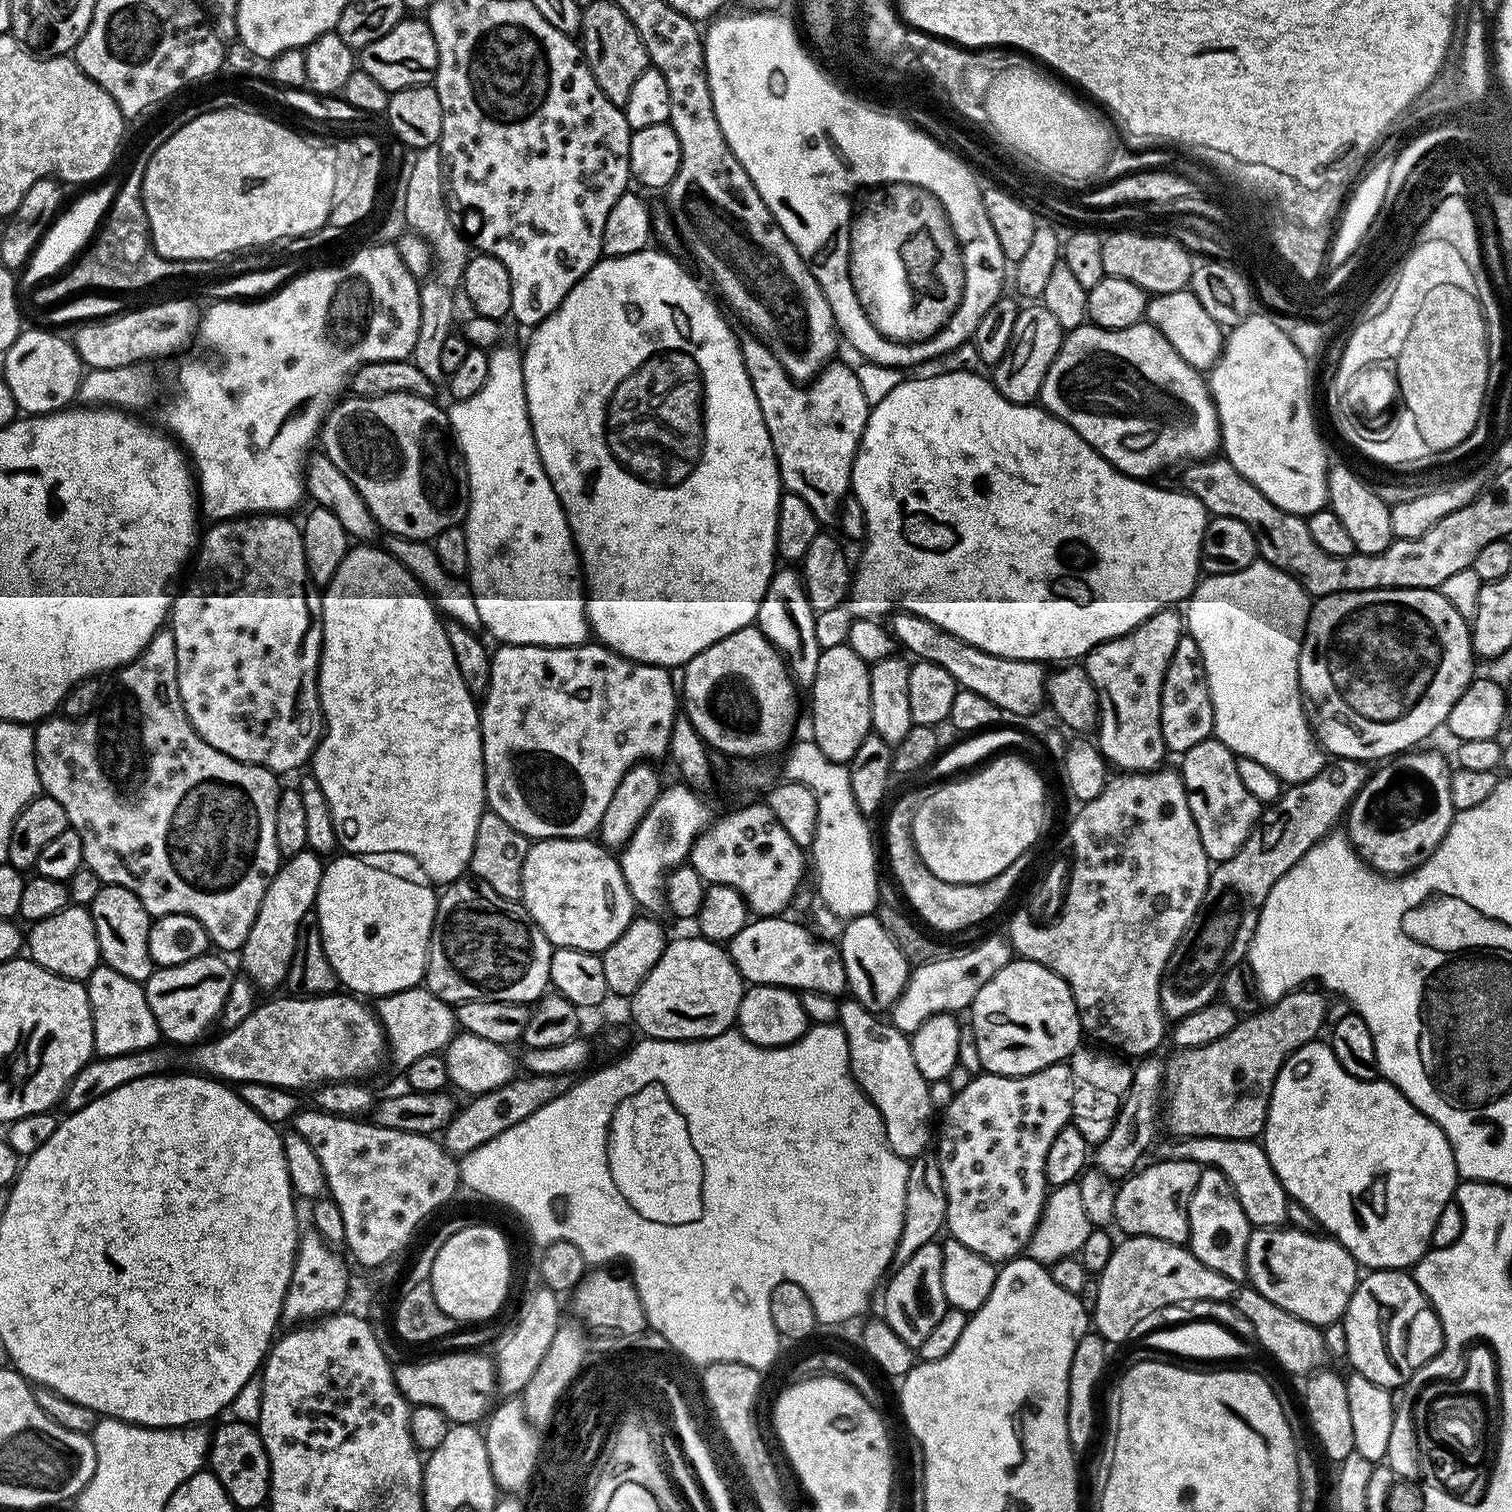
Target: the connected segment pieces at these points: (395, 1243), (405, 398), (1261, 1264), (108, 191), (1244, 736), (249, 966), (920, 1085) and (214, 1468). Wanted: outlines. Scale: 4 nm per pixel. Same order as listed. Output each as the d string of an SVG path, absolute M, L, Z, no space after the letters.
M301 1111L295 1117L294 1131L310 1142L310 1150L314 1150L314 1154L318 1154L318 1162L322 1162L328 1183L327 1195L336 1203L338 1210L342 1210L343 1243L348 1244L353 1258L365 1264L364 1268L368 1270L396 1258L415 1234L416 1227L431 1212L438 1211L455 1194L456 1187L461 1187L457 1157L431 1135L386 1129L373 1122L363 1124L364 1120L360 1118L313 1111Z
M395 392L394 394L382 394L381 396L352 394L332 405L331 410L328 411L328 416L324 419L324 425L320 428L318 444L319 447L324 447L321 448L323 455L328 456L330 462L334 462L334 466L338 466L338 470L342 470L342 474L346 474L346 478L350 478L350 482L356 487L358 494L362 494L362 498L366 502L370 514L376 519L377 525L383 531L385 528L386 531L392 532L388 534L401 540L435 541L436 536L442 534L442 530L459 525L468 514L468 478L464 461L458 458L458 449L448 426L448 413L443 407L439 408L434 401L435 399L426 396L415 396L409 392Z
M1253 1227L1249 1231L1246 1250L1247 1283L1256 1288L1262 1298L1270 1298L1274 1306L1282 1306L1282 1310L1306 1322L1317 1326L1335 1324L1348 1309L1356 1289L1356 1259L1327 1234L1315 1236L1312 1232L1288 1227Z
M101 183L99 186L96 186L101 186L101 188L93 187L91 190L88 190L93 190L93 192L88 192L85 196L78 197L69 208L67 205L67 207L57 215L56 219L52 221L52 226L48 229L48 233L44 235L43 240L41 240L35 252L33 252L31 260L28 261L26 267L23 269L23 287L25 284L25 286L28 287L28 290L35 289L37 286L45 283L49 278L55 277L61 270L67 269L69 265L75 261L76 257L80 255L85 245L87 245L92 237L96 235L104 217L108 215L108 208L112 205L112 199L116 196L117 190L117 185L115 183L103 184L104 183Z
M1257 558L1253 564L1246 566L1237 572L1222 574L1221 576L1205 575L1192 591L1186 607L1186 632L1198 642L1198 650L1204 659L1204 669L1208 679L1208 689L1210 698L1214 706L1214 736L1221 740L1237 756L1254 758L1254 762L1262 762L1266 770L1270 770L1285 785L1301 784L1310 778L1314 778L1326 763L1326 753L1316 742L1316 736L1312 732L1312 727L1308 725L1308 716L1304 713L1304 698L1300 695L1300 675L1298 674L1298 658L1300 657L1300 644L1304 641L1304 628L1308 625L1308 609L1310 607L1310 597L1300 585L1299 579L1278 570L1273 564L1267 564L1265 560Z
M311 850L287 857L274 874L262 898L262 906L258 906L258 918L254 918L254 926L250 926L250 934L238 953L238 959L244 963L243 975L251 980L261 993L275 993L272 991L283 980L289 979L296 939L300 936L304 919L316 907L316 895L322 882L324 866L325 861Z
M844 999L839 1001L838 1023L846 1034L852 1077L869 1102L876 1107L878 1114L882 1114L890 1150L911 1162L925 1155L934 1140L934 1109L928 1089L930 1082L922 1070L918 1070L918 1062L914 1062L912 1041L905 1033L856 1000Z
M232 1418L229 1424L221 1426L210 1440L208 1449L207 1467L218 1478L218 1482L222 1482L222 1486L226 1490L226 1494L237 1509L244 1508L260 1508L265 1507L268 1500L268 1487L270 1486L270 1458L266 1454L266 1446L262 1442L259 1431L251 1424L244 1424L242 1421Z

